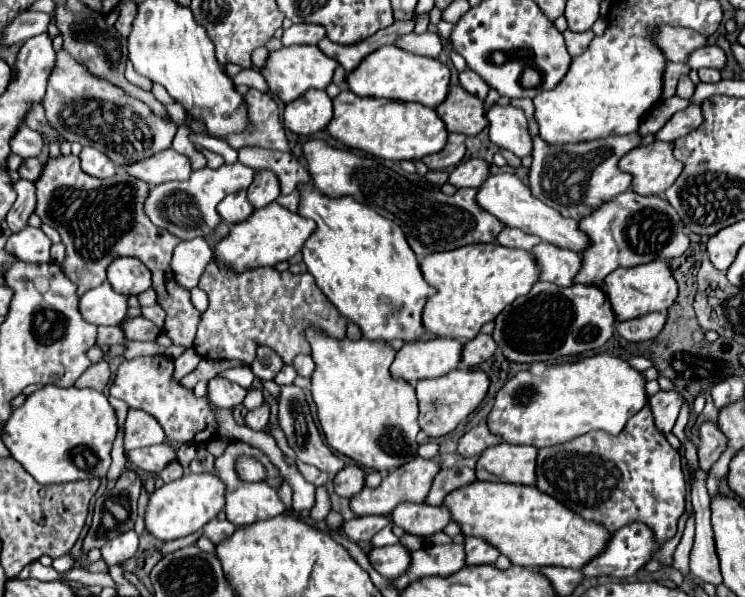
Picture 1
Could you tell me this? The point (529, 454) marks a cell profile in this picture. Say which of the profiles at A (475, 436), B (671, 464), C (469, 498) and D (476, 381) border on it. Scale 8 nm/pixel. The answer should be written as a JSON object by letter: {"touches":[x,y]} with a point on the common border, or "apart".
{"A":{"touches":[489,447]},"B":{"touches":[535,466]},"C":{"touches":[504,482]},"D":"apart"}

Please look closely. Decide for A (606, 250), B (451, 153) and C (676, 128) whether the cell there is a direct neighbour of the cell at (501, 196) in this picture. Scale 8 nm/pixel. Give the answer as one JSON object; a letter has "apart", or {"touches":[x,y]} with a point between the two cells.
{"A":{"touches":[586,235]},"B":"apart","C":"apart"}

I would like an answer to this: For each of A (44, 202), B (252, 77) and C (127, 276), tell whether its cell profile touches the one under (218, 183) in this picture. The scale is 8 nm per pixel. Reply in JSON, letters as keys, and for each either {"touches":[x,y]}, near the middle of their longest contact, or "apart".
{"A":{"touches":[153,223]},"B":"apart","C":"apart"}

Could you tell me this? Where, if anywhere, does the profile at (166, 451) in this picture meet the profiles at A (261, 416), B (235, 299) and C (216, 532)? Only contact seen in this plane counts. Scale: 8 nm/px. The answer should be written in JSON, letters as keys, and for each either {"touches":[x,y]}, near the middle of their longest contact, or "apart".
{"A":"apart","B":"apart","C":"apart"}

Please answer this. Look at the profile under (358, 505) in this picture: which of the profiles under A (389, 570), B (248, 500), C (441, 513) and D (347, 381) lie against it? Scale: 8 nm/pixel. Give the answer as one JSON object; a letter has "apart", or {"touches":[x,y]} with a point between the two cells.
{"A":"apart","B":"apart","C":{"touches":[406,501]},"D":{"touches":[400,466]}}

